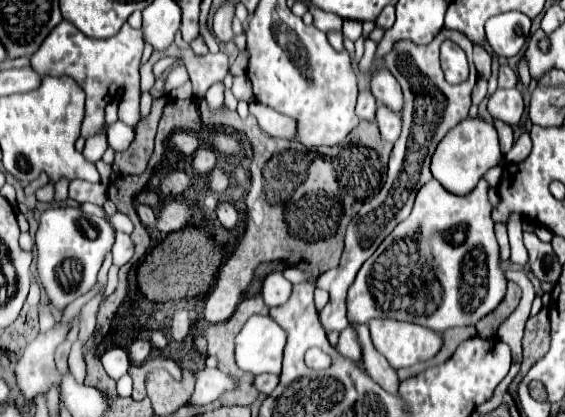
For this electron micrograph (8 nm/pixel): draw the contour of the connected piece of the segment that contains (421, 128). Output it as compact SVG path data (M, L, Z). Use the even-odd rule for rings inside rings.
M443 28L435 36L435 40L427 46L413 44L411 40L401 40L401 42L395 42L393 50L383 56L385 68L397 78L397 82L403 88L405 102L403 102L403 108L399 112L401 122L403 122L403 130L401 130L399 140L393 144L387 180L385 180L381 192L375 198L367 200L361 206L361 210L353 216L353 220L349 222L349 228L345 234L345 250L343 250L339 266L317 278L317 288L323 288L331 294L329 304L319 312L319 318L321 318L325 332L341 332L343 328L349 326L347 316L345 316L345 296L347 296L347 290L353 284L359 268L377 250L377 246L393 232L393 228L409 216L419 188L423 184L427 184L429 180L433 180L429 160L433 158L437 144L445 138L445 134L453 126L457 126L463 118L469 116L471 90L477 82L477 70L471 62L471 52L473 52L473 44L465 34ZM443 40L457 42L469 56L469 68L471 68L469 78L457 86L449 84L443 78L443 70L439 64L439 46L443 44Z

